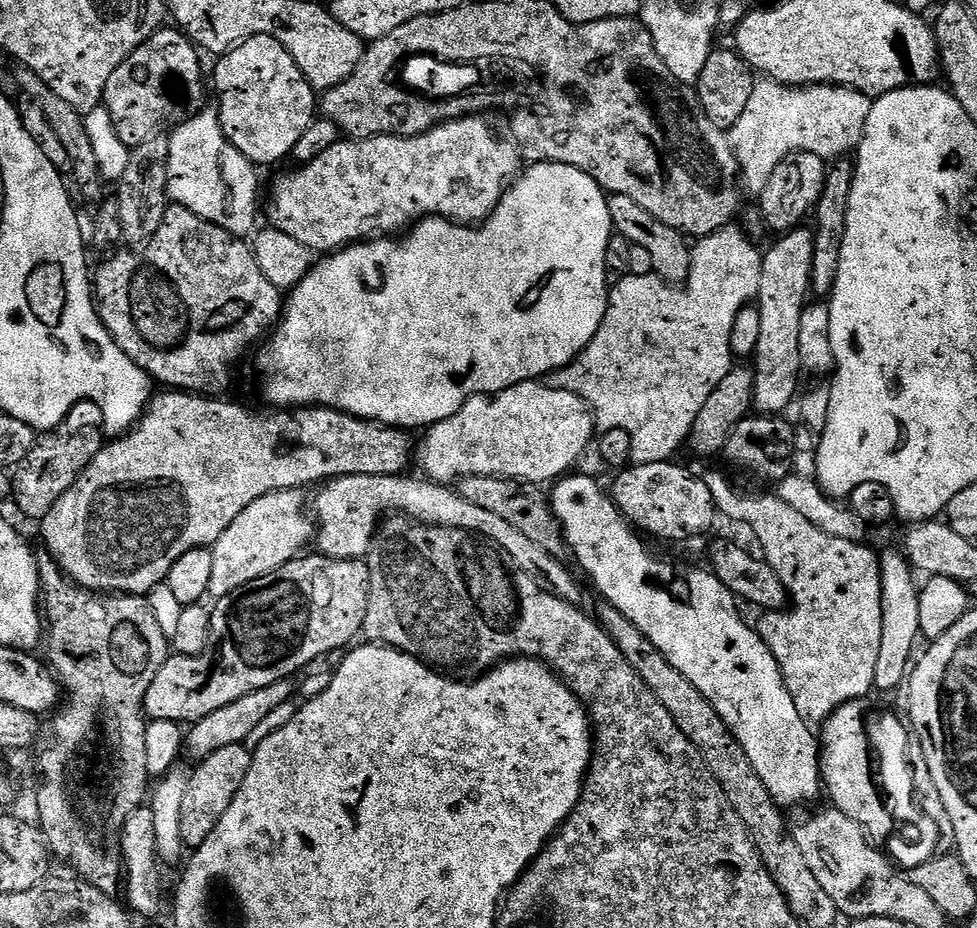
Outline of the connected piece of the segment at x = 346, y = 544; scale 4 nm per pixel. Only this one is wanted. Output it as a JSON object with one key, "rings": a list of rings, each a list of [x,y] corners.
{"rings":[[[411,475],[399,476],[338,476],[327,481],[316,496],[314,508],[314,544],[323,555],[335,560],[359,560],[370,551],[370,535],[375,533],[385,514],[399,514],[418,524],[429,524],[435,528],[466,530],[475,536],[501,548],[516,565],[522,569],[540,588],[552,592],[567,604],[583,605],[584,588],[565,567],[566,564],[546,554],[542,546],[537,546],[531,538],[526,538],[519,530],[514,530],[510,522],[498,518],[479,506],[474,506],[455,487],[437,484],[427,478],[411,480]]]}

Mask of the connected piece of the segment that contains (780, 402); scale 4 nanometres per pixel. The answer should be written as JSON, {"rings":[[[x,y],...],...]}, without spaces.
{"rings":[[[797,226],[781,235],[780,240],[769,252],[762,256],[762,278],[760,279],[760,321],[756,328],[756,364],[754,371],[756,382],[754,384],[754,398],[752,399],[755,411],[765,416],[780,416],[788,407],[793,407],[800,388],[800,368],[805,367],[806,361],[800,353],[800,331],[802,330],[802,314],[809,303],[810,289],[812,288],[812,255],[816,245],[813,229]]]}

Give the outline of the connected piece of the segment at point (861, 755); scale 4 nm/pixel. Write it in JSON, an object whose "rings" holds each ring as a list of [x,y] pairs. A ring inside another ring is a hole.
{"rings":[[[851,700],[849,704],[840,705],[839,710],[822,725],[822,747],[820,750],[820,775],[826,796],[829,796],[836,811],[847,816],[856,816],[860,804],[872,804],[872,788],[877,784],[874,779],[874,763],[870,752],[864,752],[864,732],[860,732],[860,700]]]}

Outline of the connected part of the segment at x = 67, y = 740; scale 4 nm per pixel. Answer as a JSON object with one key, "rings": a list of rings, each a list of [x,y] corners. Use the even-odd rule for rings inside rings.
{"rings":[[[44,558],[39,561],[40,566],[40,595],[42,597],[42,612],[52,625],[46,628],[46,644],[48,640],[48,660],[50,671],[62,685],[62,692],[66,699],[51,713],[46,735],[39,741],[40,757],[36,764],[40,767],[40,789],[36,792],[36,812],[40,815],[38,827],[50,849],[51,855],[65,860],[73,868],[79,879],[85,880],[90,886],[102,890],[102,894],[116,898],[122,892],[122,857],[120,854],[120,832],[124,828],[126,818],[134,814],[134,810],[141,807],[146,800],[146,789],[150,780],[146,773],[146,717],[144,715],[144,695],[150,690],[150,682],[154,682],[154,674],[162,670],[162,666],[170,655],[170,637],[162,632],[151,609],[149,601],[144,596],[129,596],[127,594],[90,594],[88,589],[79,586],[65,576],[64,571],[56,565],[55,560]],[[88,764],[96,772],[88,776]]]}

